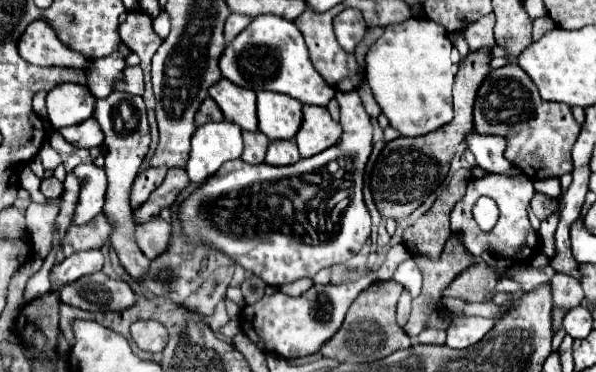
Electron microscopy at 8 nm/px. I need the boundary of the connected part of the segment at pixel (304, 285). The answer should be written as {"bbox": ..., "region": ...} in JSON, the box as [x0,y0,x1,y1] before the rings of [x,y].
{"bbox":[279,279,313,295],"region":[[[301,279],[301,281],[295,281],[295,283],[289,283],[289,285],[279,287],[279,291],[287,293],[287,295],[301,295],[301,293],[305,293],[311,285],[313,285],[311,279]]]}

